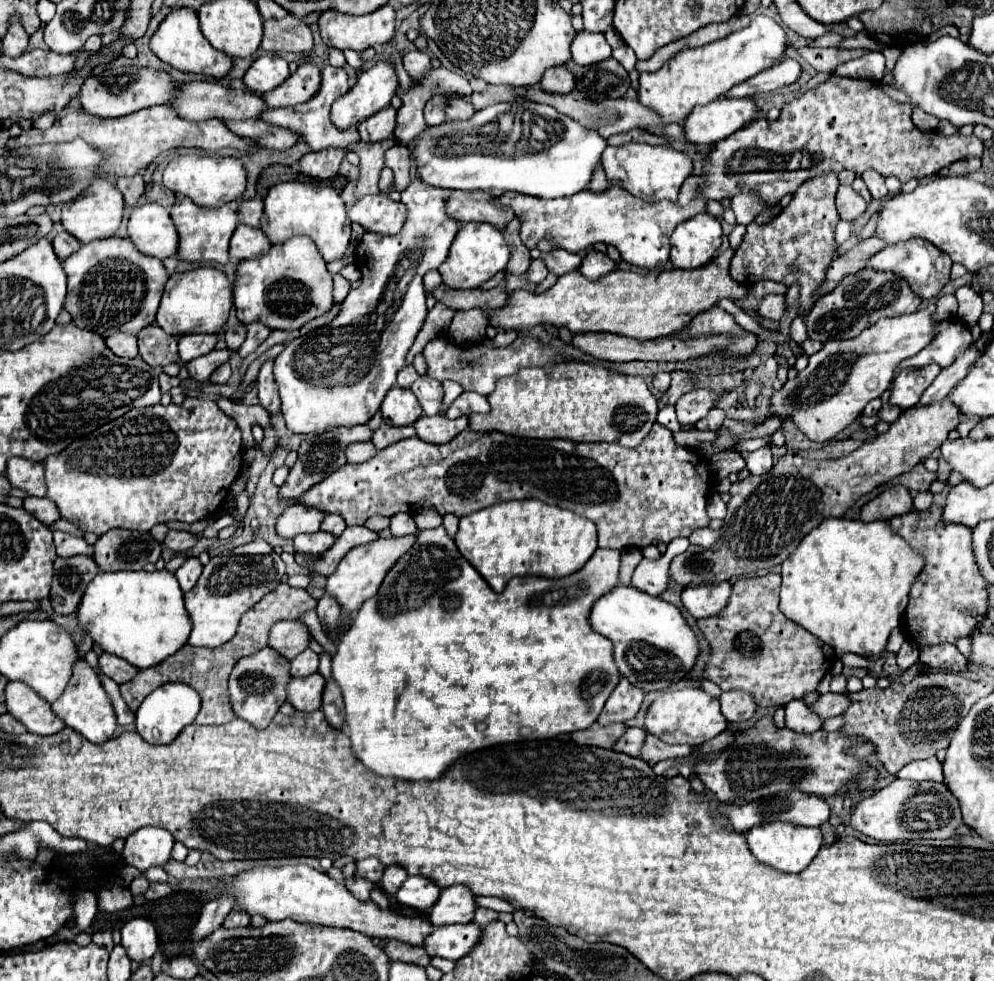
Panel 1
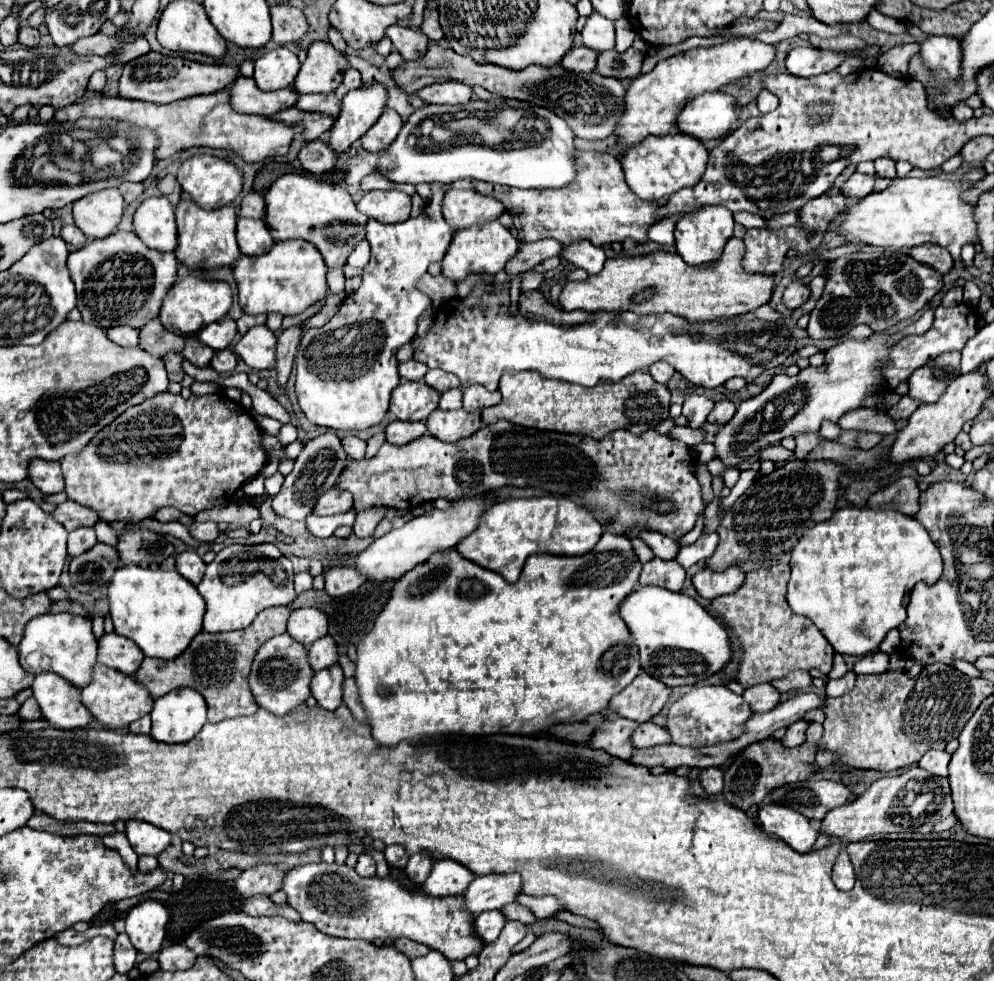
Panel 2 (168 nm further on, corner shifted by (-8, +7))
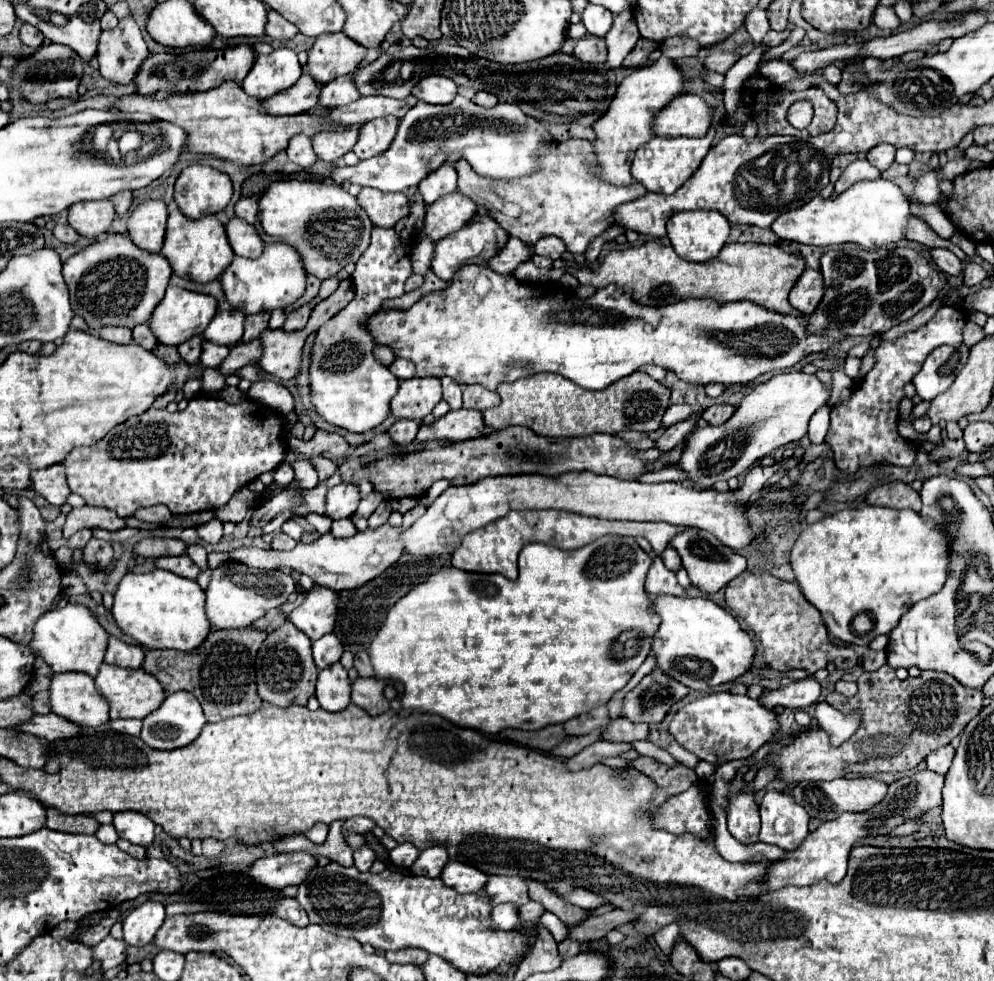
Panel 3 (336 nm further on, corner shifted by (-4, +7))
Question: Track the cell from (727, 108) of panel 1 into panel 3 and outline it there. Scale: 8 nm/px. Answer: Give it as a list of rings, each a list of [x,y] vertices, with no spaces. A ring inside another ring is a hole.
[[[677,96],[655,114],[653,132],[663,138],[701,138],[711,126],[711,116],[713,108],[701,96]]]

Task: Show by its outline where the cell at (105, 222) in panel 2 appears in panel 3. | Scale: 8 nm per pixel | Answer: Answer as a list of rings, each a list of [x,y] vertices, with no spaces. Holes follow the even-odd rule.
[[[111,200],[97,202],[77,202],[69,208],[69,226],[75,228],[85,238],[97,238],[105,234],[115,218],[115,208]]]

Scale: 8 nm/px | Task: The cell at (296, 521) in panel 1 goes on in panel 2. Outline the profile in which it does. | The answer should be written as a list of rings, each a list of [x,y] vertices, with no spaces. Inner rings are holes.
[[[337,486],[331,488],[331,492],[325,492],[315,508],[313,508],[313,514],[315,516],[331,516],[331,514],[343,514],[347,510],[351,510],[351,494],[349,492],[343,492],[339,490]]]

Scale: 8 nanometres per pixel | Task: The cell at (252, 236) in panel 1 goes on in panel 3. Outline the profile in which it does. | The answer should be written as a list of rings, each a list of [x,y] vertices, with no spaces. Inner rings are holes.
[[[231,218],[229,224],[225,226],[225,230],[227,230],[229,244],[237,256],[255,258],[263,252],[263,240],[259,238],[257,230],[251,224],[247,224],[245,220]]]

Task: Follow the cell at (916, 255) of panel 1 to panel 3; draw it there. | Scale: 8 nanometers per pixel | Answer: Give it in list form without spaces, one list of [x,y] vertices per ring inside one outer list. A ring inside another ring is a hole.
[[[933,248],[933,250],[931,250],[931,258],[933,258],[935,264],[939,266],[939,270],[945,272],[945,274],[953,274],[953,276],[957,276],[957,274],[963,272],[963,264],[961,264],[961,260],[959,260],[953,252],[949,252],[949,250]]]

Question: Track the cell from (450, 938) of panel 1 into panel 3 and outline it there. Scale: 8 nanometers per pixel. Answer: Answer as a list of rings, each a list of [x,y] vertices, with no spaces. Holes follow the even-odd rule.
[[[499,904],[493,908],[493,928],[499,930],[513,930],[515,924],[519,922],[519,914],[517,914],[517,906],[515,904]]]

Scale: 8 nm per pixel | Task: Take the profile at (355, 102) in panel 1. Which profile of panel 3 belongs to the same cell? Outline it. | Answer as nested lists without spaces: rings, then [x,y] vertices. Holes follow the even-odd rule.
[[[349,126],[345,130],[335,130],[335,132],[321,132],[313,136],[313,150],[317,158],[325,162],[335,162],[343,154],[347,154],[355,142],[357,142],[357,132],[359,126]]]

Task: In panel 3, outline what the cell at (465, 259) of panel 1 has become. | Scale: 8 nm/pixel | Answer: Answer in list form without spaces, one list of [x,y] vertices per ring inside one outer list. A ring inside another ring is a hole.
[[[477,216],[471,222],[467,222],[461,230],[441,238],[435,244],[435,252],[433,252],[433,260],[431,260],[431,270],[441,278],[441,280],[451,280],[453,274],[465,266],[465,264],[487,264],[487,260],[491,256],[495,256],[503,244],[509,240],[507,232],[503,232],[503,228],[491,220],[489,216]]]

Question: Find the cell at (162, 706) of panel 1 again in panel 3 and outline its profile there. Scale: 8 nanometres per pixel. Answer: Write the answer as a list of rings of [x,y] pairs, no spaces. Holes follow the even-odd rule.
[[[175,692],[169,694],[165,698],[165,702],[161,704],[159,710],[151,712],[145,720],[143,720],[143,730],[141,730],[141,738],[149,748],[155,750],[175,750],[175,748],[183,748],[189,746],[201,732],[201,728],[207,724],[201,704],[199,700],[189,694],[189,692]]]

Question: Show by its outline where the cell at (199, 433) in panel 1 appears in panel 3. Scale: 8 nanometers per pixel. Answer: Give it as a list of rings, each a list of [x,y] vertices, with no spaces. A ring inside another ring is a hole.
[[[199,396],[199,398],[193,398],[189,402],[189,406],[183,410],[183,412],[173,412],[169,414],[167,410],[157,410],[157,408],[149,408],[149,412],[143,412],[141,416],[133,416],[129,418],[125,424],[119,424],[115,426],[103,440],[99,440],[95,446],[89,446],[89,448],[75,448],[63,462],[65,466],[65,472],[67,472],[67,482],[69,482],[69,488],[71,492],[79,494],[85,498],[85,502],[89,506],[101,506],[101,508],[109,508],[109,510],[115,510],[121,518],[127,518],[131,516],[135,510],[139,508],[145,508],[145,506],[155,506],[155,504],[165,504],[173,514],[195,514],[195,512],[203,512],[203,510],[217,510],[219,506],[227,504],[229,498],[239,490],[243,488],[245,484],[253,482],[257,476],[261,476],[263,472],[271,472],[275,470],[283,460],[285,460],[285,452],[287,452],[287,430],[285,430],[285,416],[281,416],[279,412],[267,408],[265,404],[261,402],[253,402],[253,400],[243,400],[241,404],[227,404],[223,400],[217,400],[217,398],[205,398],[205,396]]]

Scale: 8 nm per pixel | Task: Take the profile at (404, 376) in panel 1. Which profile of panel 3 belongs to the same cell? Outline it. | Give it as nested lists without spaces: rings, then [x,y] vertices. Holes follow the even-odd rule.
[[[395,358],[395,362],[389,366],[389,370],[399,378],[399,380],[405,380],[405,378],[413,378],[415,376],[415,366],[411,360],[403,360],[403,358]]]

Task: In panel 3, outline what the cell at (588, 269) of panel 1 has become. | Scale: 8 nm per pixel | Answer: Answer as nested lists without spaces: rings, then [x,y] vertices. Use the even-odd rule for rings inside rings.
[[[545,236],[541,240],[537,240],[535,244],[531,244],[531,256],[547,256],[547,258],[561,258],[561,254],[565,252],[565,244],[561,240],[557,240],[555,236]]]

